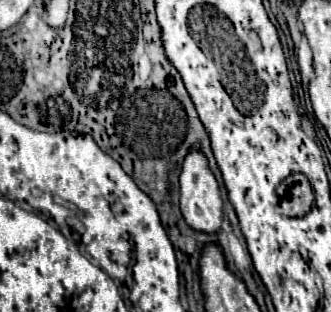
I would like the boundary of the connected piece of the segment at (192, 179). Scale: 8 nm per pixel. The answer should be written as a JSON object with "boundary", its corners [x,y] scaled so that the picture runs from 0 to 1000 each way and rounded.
{"boundary":[[[580,471],[556,510],[550,554],[544,554],[544,670],[562,715],[592,740],[647,747],[671,721],[671,638],[665,606],[647,554],[634,548],[628,503],[610,490],[604,471]]]}

